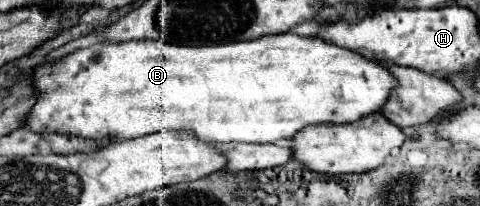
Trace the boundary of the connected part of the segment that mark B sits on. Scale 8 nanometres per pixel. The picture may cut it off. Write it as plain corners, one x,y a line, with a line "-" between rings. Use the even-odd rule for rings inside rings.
291,32
283,34
267,34
249,42
231,42
231,44
206,44
203,46
189,46
188,44
176,44
159,42
159,40
133,40
133,42
123,42
123,44
93,44
83,50
69,52
65,60
57,60
55,64
41,64
33,76
33,84
39,90
39,100
33,106
33,110
27,116
27,126
33,132
65,132
65,134
75,134
83,138
117,138
117,140
131,140
139,138
145,134
161,132
161,130
193,130
195,136
203,142
289,142
293,136
307,128
307,126
317,126
317,124
349,124
355,122
363,116
377,114
389,100
391,92
397,88
395,76
389,72
389,68
377,60
369,60
365,56
359,56
353,50
339,48
335,44
329,44
317,36
299,36

